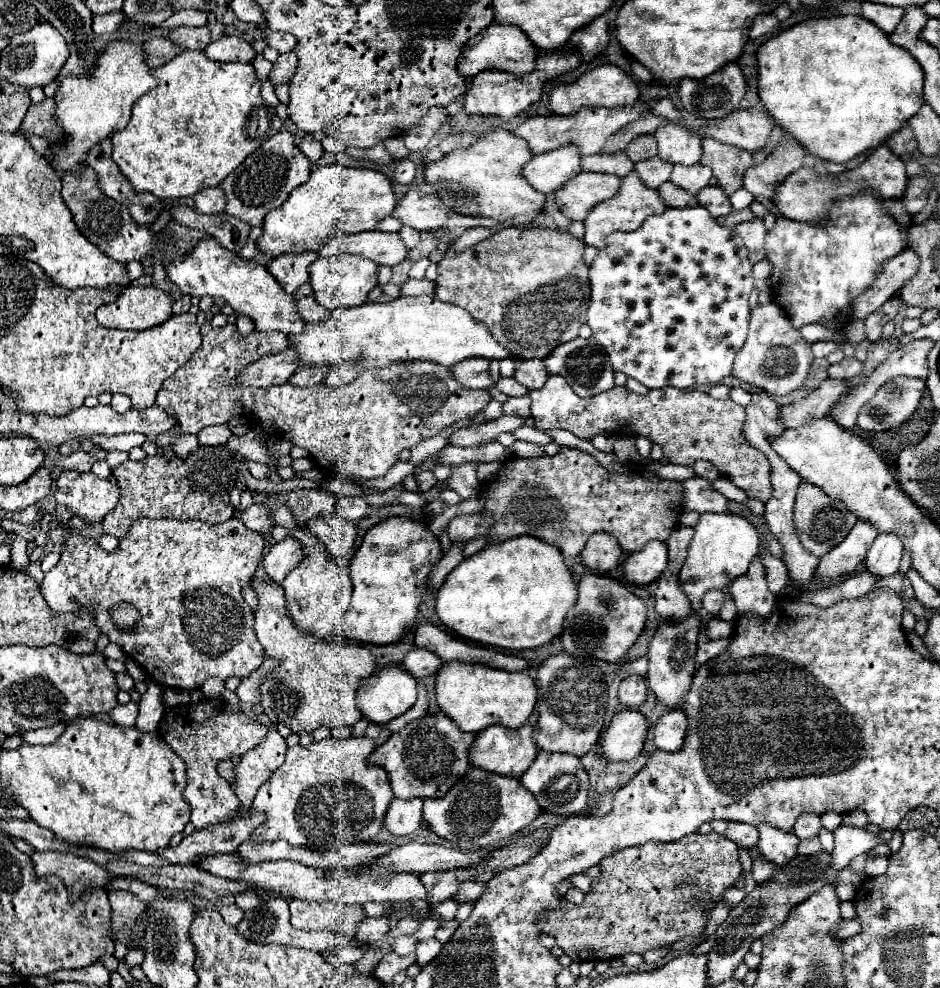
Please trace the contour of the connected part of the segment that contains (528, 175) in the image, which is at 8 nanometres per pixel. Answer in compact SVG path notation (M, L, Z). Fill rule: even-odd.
M564 146L558 148L556 152L544 152L540 156L532 156L532 160L524 166L522 176L536 190L550 194L578 172L580 172L578 148Z

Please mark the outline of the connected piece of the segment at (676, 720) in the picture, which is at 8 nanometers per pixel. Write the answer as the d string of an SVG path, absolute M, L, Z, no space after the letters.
M668 712L660 716L654 728L654 742L664 752L678 752L686 740L688 720L684 712Z

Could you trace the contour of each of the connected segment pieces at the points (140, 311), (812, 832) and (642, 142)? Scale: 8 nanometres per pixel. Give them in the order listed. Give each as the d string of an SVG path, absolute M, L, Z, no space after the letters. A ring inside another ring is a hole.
M128 286L118 294L116 302L96 310L96 320L106 328L146 330L166 322L172 316L172 304L174 300L154 286Z
M804 812L804 816L798 816L798 818L796 818L796 824L794 824L792 832L794 832L800 840L804 840L804 838L812 838L812 836L816 836L820 828L822 828L822 824L820 824L820 816Z
M646 134L646 136L638 136L636 140L632 140L624 152L628 154L628 158L632 162L640 162L640 160L654 158L658 154L658 148L656 148L654 136Z

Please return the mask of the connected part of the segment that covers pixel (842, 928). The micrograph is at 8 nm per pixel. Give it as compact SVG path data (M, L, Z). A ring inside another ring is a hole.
M852 918L852 920L840 920L840 924L836 926L836 936L840 940L846 940L850 936L856 936L856 932L860 932L860 920Z

